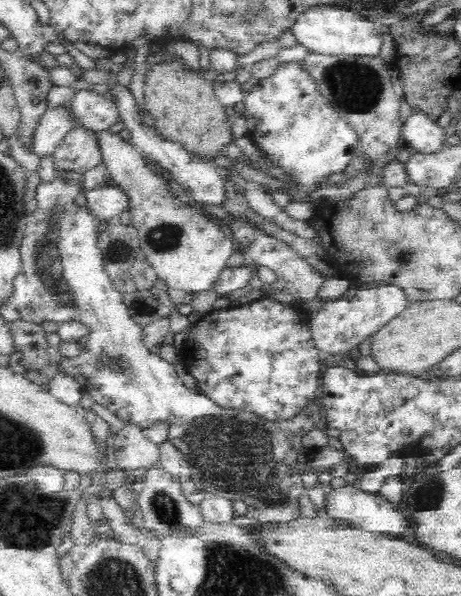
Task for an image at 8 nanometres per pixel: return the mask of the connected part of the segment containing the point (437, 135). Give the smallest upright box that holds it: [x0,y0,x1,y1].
[400,108,444,153]

